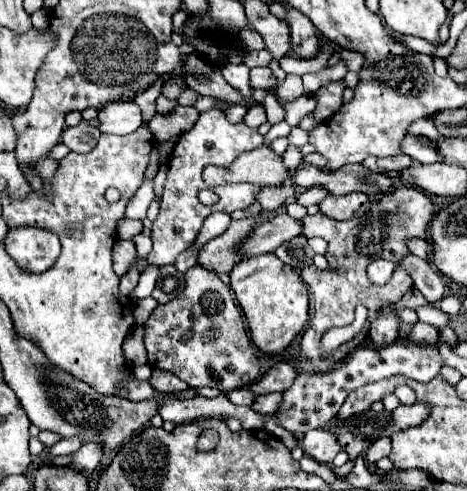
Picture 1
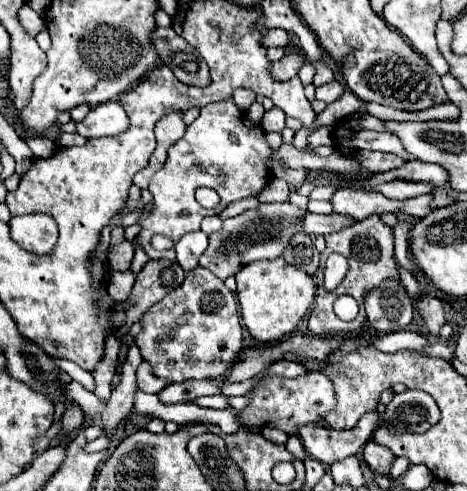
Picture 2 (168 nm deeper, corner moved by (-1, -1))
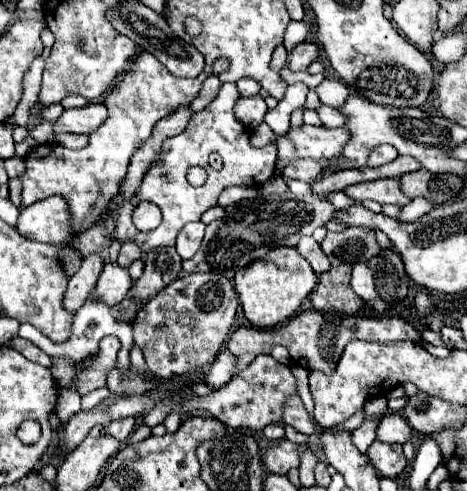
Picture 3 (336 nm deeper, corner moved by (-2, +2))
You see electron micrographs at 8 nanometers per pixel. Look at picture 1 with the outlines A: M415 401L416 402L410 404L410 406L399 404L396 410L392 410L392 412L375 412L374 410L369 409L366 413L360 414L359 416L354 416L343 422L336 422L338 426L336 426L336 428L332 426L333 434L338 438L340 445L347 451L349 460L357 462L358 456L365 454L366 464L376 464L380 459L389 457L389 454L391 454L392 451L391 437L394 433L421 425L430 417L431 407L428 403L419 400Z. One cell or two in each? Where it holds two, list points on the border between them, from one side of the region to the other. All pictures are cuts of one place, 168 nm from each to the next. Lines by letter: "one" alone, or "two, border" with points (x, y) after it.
A: two, border (390, 437), (378, 437), (364, 453)

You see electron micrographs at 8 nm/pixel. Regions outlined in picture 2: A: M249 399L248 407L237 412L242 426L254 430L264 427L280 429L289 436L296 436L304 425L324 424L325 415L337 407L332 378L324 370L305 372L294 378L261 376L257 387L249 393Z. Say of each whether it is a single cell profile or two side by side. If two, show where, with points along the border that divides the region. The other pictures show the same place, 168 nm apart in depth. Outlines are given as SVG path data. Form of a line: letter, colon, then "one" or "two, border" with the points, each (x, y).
A: one

